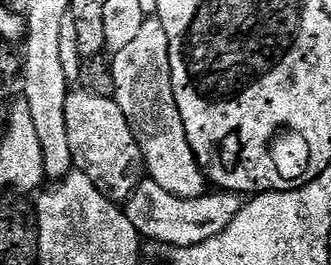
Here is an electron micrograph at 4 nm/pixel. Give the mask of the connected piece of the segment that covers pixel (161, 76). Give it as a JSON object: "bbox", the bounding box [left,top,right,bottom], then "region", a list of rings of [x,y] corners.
{"bbox":[111,19,206,200],"region":[[[145,19],[142,30],[121,52],[111,57],[114,74],[115,102],[126,114],[136,141],[144,154],[147,175],[162,190],[178,198],[197,200],[205,195],[206,177],[194,150],[186,138],[186,126],[174,98],[174,86],[170,74],[170,46],[162,22]]]}

